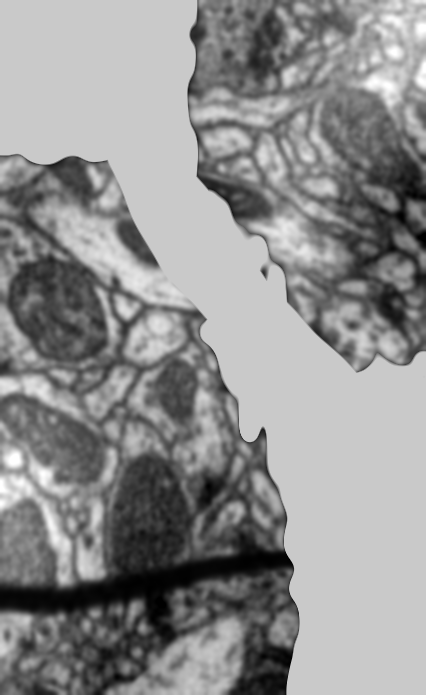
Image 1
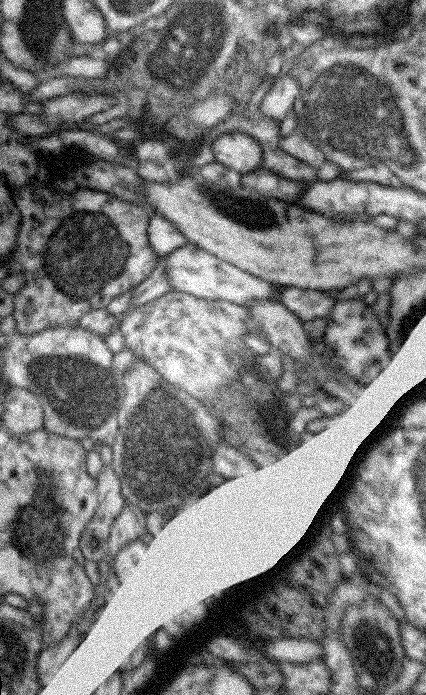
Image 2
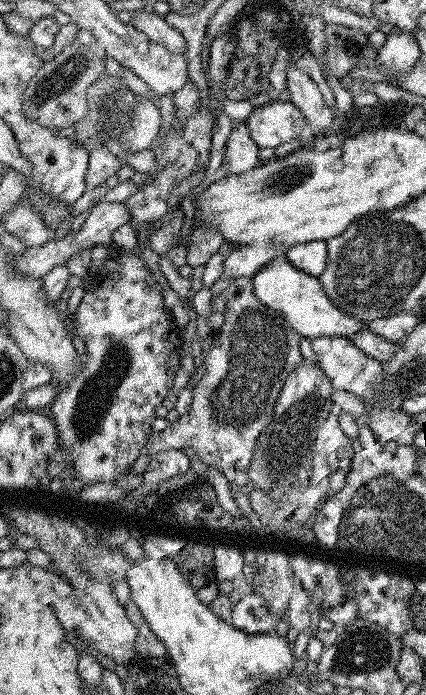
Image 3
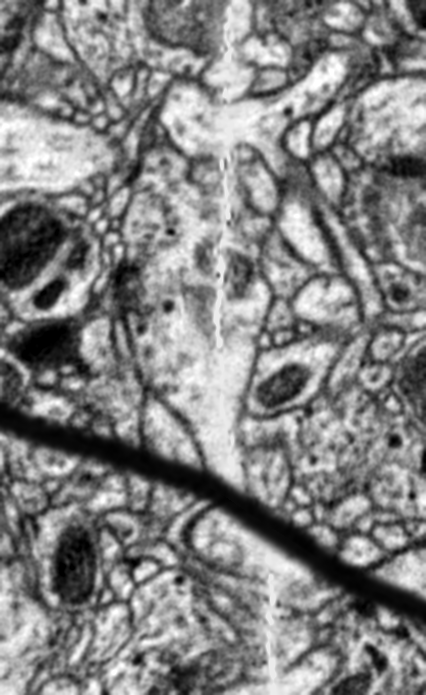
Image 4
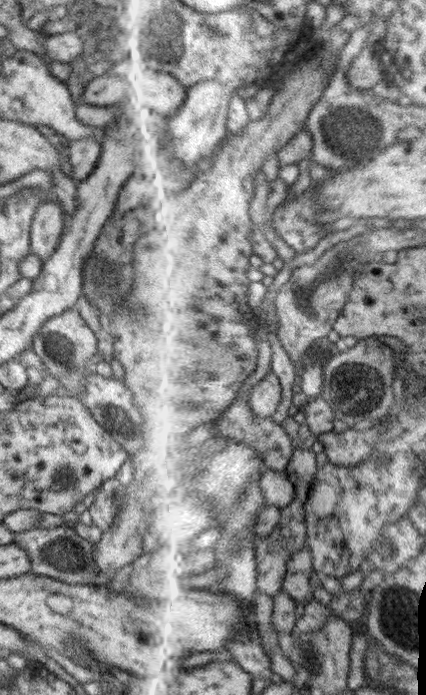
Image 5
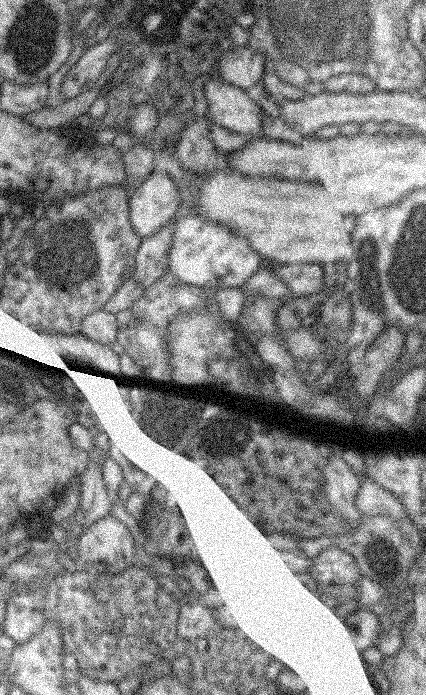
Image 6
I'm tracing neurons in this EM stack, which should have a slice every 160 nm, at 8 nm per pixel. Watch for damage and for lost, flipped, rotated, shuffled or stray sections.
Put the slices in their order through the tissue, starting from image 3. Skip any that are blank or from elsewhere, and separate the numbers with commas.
3, 1, 2, 6, 4, 5

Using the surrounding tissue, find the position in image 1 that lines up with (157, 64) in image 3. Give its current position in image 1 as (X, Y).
(324, 82)

